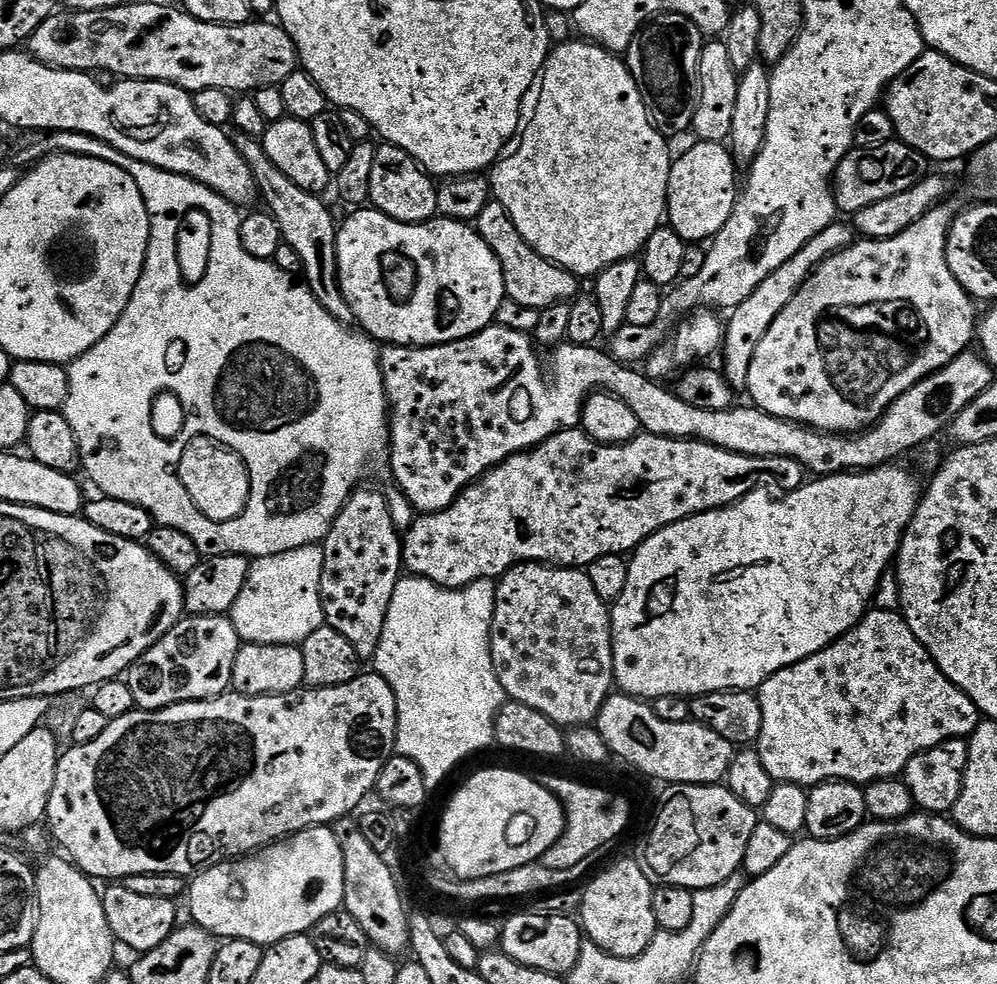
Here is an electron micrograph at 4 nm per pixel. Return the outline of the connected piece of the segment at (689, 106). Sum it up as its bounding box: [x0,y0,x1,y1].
[626,12,706,138]

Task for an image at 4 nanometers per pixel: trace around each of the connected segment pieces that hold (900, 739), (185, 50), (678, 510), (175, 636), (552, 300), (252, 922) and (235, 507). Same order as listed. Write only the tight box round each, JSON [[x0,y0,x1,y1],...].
[[755,610,980,790],[26,2,298,94],[402,427,805,588],[126,615,241,712],[474,199,581,310],[186,827,344,946],[171,416,253,528]]

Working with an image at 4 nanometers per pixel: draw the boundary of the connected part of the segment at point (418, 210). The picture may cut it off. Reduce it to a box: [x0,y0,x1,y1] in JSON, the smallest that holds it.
[368,143,437,224]

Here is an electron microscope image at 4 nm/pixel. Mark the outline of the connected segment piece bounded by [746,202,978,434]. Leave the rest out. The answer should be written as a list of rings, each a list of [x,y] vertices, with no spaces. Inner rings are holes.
[[[951,203],[937,204],[931,208],[914,226],[902,230],[889,240],[865,240],[853,242],[849,248],[826,258],[821,262],[807,282],[800,287],[796,297],[786,306],[778,318],[774,318],[774,326],[766,330],[766,338],[762,338],[758,351],[754,353],[754,362],[750,362],[750,378],[746,389],[747,395],[752,395],[751,403],[761,408],[766,414],[774,418],[789,420],[795,424],[804,424],[807,428],[816,428],[819,432],[835,432],[837,434],[859,434],[884,417],[885,410],[906,390],[910,390],[918,382],[925,380],[930,374],[942,370],[954,358],[973,347],[978,336],[978,312],[968,292],[960,285],[958,278],[950,270],[946,262],[946,242],[948,241],[948,227],[952,224],[954,208]]]

